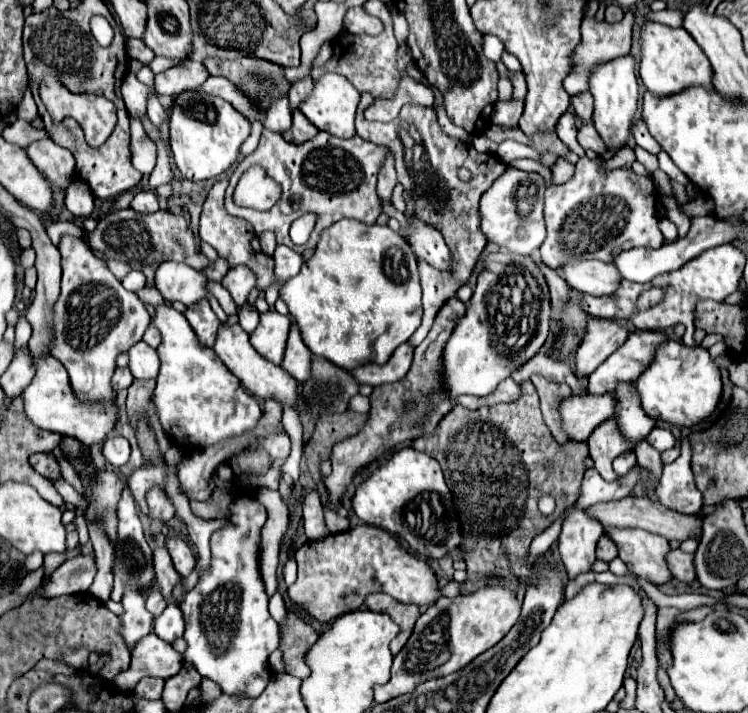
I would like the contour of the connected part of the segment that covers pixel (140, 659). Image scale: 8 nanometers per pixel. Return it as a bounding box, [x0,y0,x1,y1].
[112,634,182,692]

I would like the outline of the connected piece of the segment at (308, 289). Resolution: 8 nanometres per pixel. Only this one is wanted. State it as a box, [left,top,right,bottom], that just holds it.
[278,220,422,370]

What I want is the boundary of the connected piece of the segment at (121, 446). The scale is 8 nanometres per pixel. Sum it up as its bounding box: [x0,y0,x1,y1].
[102,436,130,466]

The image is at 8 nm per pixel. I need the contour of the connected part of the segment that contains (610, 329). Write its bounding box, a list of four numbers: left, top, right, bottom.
[576,318,628,376]

